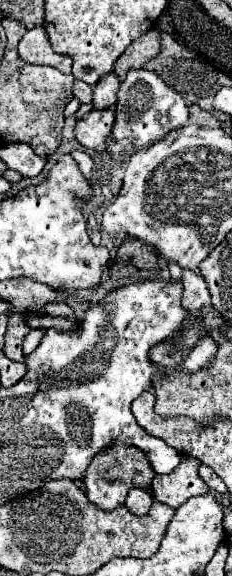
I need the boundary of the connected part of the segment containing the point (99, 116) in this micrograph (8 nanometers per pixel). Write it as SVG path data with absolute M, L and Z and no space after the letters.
M91 110L77 122L75 136L89 152L105 152L105 140L109 138L113 120L113 110Z

